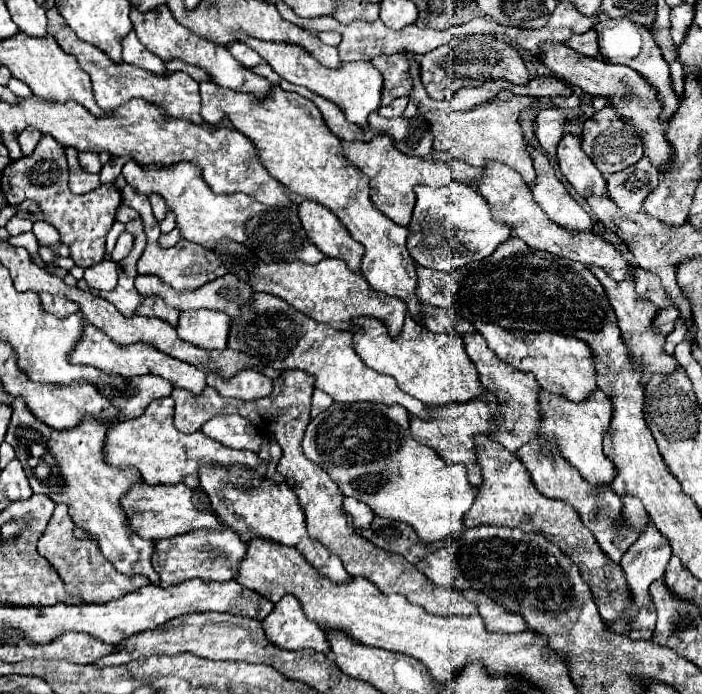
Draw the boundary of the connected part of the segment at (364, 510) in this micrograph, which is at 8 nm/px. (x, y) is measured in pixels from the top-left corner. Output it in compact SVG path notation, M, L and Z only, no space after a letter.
M345 498L343 500L343 508L353 518L353 524L357 528L369 528L369 524L371 524L371 520L375 516L371 512L371 508L367 508L367 504L363 504L363 502L355 500L355 498Z

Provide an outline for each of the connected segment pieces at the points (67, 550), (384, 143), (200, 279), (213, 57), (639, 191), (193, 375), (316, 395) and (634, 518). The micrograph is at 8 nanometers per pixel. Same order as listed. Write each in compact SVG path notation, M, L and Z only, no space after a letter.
M57 504L55 512L53 512L43 536L39 538L39 544L37 544L39 554L45 556L55 566L61 580L65 582L65 588L73 596L79 596L85 602L109 602L109 600L115 600L119 596L125 596L127 592L135 592L135 590L149 584L149 580L145 576L119 574L115 570L115 566L109 564L103 558L103 554L99 552L97 542L77 540L73 536L73 528L75 528L75 524L73 524L73 520L71 520L71 516L67 512L67 506Z
M375 136L369 142L345 142L343 140L343 150L349 162L353 162L363 174L369 176L371 192L369 198L373 206L383 212L387 218L391 218L399 226L407 226L411 220L411 212L415 206L415 184L433 184L433 186L445 186L452 181L452 163L431 162L427 158L411 158L405 156L403 152L397 152L389 136Z
M129 184L121 190L121 196L123 196L123 204L135 208L143 220L143 226L145 226L145 234L147 234L147 246L145 246L145 252L141 254L139 262L137 262L137 272L139 274L155 274L159 276L165 284L173 286L175 290L191 290L191 288L199 288L201 284L207 284L223 274L227 274L227 268L219 262L219 258L203 248L201 244L191 244L187 240L179 240L179 244L175 248L161 248L157 238L161 234L159 230L159 222L153 218L153 212L149 210L149 198L145 194L139 194L135 192Z
M163 4L163 8L155 8L155 12L139 12L137 8L131 8L131 22L133 22L133 30L137 32L137 38L141 40L141 44L145 48L149 48L151 52L155 52L163 62L165 60L183 60L187 64L195 64L199 68L203 68L211 80L223 88L231 88L235 92L251 92L257 98L265 98L271 92L271 82L249 72L247 68L243 68L225 46L219 46L207 38L197 36L195 32L191 32L189 28L181 26L171 10Z
M647 156L635 162L631 168L611 174L607 180L609 198L623 210L623 212L641 212L643 200L649 192L657 186L659 170L651 164Z
M89 322L83 324L83 336L79 338L79 344L75 344L75 348L71 350L71 364L95 366L103 372L113 372L113 374L119 374L127 380L133 378L133 376L141 376L141 374L153 374L153 376L159 376L159 378L167 378L173 386L185 388L193 394L201 394L203 388L205 388L205 372L201 372L199 368L195 368L187 362L181 362L177 358L171 358L171 356L159 352L157 348L153 348L149 344L119 346L105 332L101 332L99 328L95 328Z
M315 390L313 392L313 406L311 406L311 416L315 418L319 412L323 412L325 408L329 408L333 402L333 398L321 390Z
M621 496L621 502L623 502L623 512L627 516L627 524L631 526L631 530L643 532L643 528L647 526L647 514L641 500L633 496Z

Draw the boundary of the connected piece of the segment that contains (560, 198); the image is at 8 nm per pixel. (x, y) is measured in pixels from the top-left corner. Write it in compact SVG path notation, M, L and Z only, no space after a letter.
M529 150L535 168L535 184L531 186L535 202L545 210L545 214L563 228L569 230L589 230L591 232L591 218L589 214L571 198L563 182L557 178L555 168L551 166L549 158L541 150Z

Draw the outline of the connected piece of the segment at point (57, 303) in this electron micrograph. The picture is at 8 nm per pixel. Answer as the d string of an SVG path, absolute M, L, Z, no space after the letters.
M41 294L41 304L47 312L51 312L57 318L65 318L79 310L79 306L71 300L65 300L65 296L53 296L53 294Z

